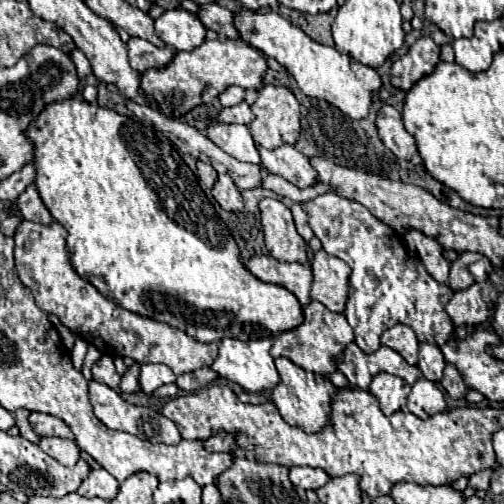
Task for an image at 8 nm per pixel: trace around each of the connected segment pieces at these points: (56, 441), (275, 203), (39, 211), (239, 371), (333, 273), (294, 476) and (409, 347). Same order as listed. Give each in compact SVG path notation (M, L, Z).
M39 436L39 448L45 450L51 458L61 462L63 466L75 466L79 460L79 448L73 440L57 438L57 436Z
M263 198L259 210L271 256L283 262L307 262L307 242L297 234L291 210L275 198Z
M29 184L27 190L17 198L17 208L21 210L21 216L25 220L39 222L39 224L51 224L53 222L53 216L45 208L35 184Z
M275 336L269 338L261 338L261 340L249 340L249 342L241 342L237 338L223 338L219 344L219 356L217 360L211 364L211 368L221 376L227 378L235 384L239 384L241 388L245 388L247 392L265 392L265 390L273 390L281 380L277 374L277 368L273 364L273 356L269 354L271 344L273 344Z
M319 250L311 262L313 268L313 286L311 286L311 298L327 306L331 312L343 312L345 302L349 298L349 274L351 268L327 254L325 250Z
M293 466L289 468L289 480L305 490L317 490L325 486L331 480L331 476L325 474L325 470L317 470L311 466Z
M397 324L389 330L385 330L381 334L381 344L393 348L395 352L399 352L409 364L417 364L417 348L419 342L415 338L415 332L405 326L405 324Z

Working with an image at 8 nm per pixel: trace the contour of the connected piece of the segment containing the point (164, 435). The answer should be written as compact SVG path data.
M89 380L87 382L89 386L89 402L93 406L93 412L95 416L107 426L107 428L113 428L113 430L121 430L121 432L129 432L129 434L135 434L137 438L145 438L149 442L163 442L163 444L177 444L181 440L181 434L177 430L177 426L165 418L163 414L159 412L151 412L149 408L143 408L143 406L133 406L129 402L125 402L113 388L97 382L97 380Z

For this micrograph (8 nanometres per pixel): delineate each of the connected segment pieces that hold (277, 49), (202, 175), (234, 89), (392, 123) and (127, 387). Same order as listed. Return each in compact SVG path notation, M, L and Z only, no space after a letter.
M243 8L241 12L235 14L235 26L243 40L247 40L251 46L261 50L263 54L275 58L283 68L287 68L297 80L297 86L307 96L319 98L337 106L343 114L347 114L353 120L367 118L369 108L373 104L373 96L381 88L381 78L375 68L357 64L349 56L341 54L331 46L317 44L301 28L289 24L277 12L259 14Z
M197 162L197 170L199 170L199 180L201 180L207 188L211 188L211 186L215 184L215 180L217 180L215 168L209 166L209 164L205 164L205 162Z
M229 86L221 96L219 96L219 102L221 106L235 106L235 104L241 104L245 100L245 88L241 86Z
M383 106L377 114L377 130L383 144L401 160L411 160L417 154L415 138L405 130L401 112L395 106Z
M133 364L125 376L121 378L121 392L125 394L133 394L133 392L139 392L141 390L141 384L139 384L139 364Z

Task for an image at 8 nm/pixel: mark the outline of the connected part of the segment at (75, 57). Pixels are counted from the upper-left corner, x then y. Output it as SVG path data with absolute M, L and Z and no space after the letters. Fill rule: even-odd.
M73 50L71 52L71 60L75 62L75 68L77 68L77 76L79 78L85 78L89 72L91 72L91 64L89 64L89 60L87 60L87 56L81 52L81 50Z

